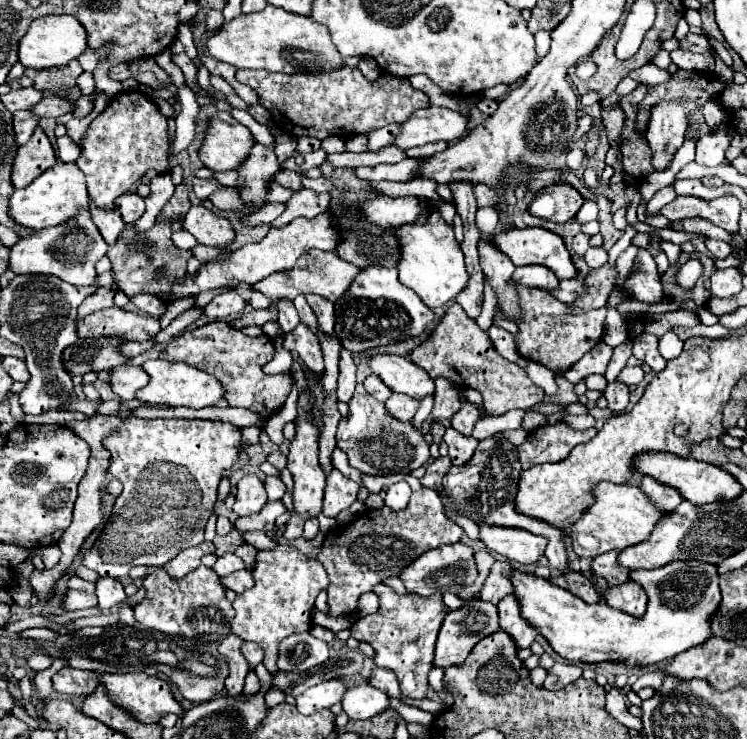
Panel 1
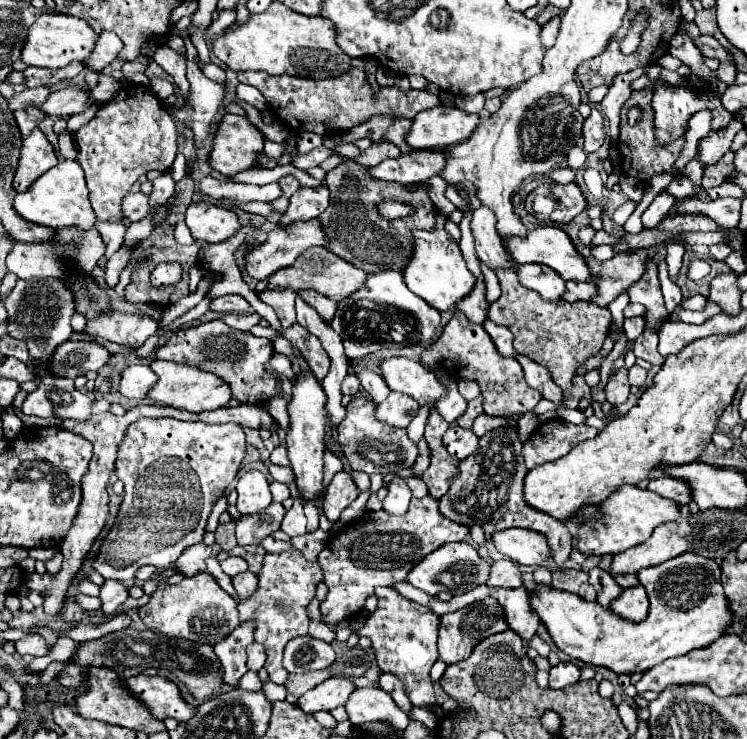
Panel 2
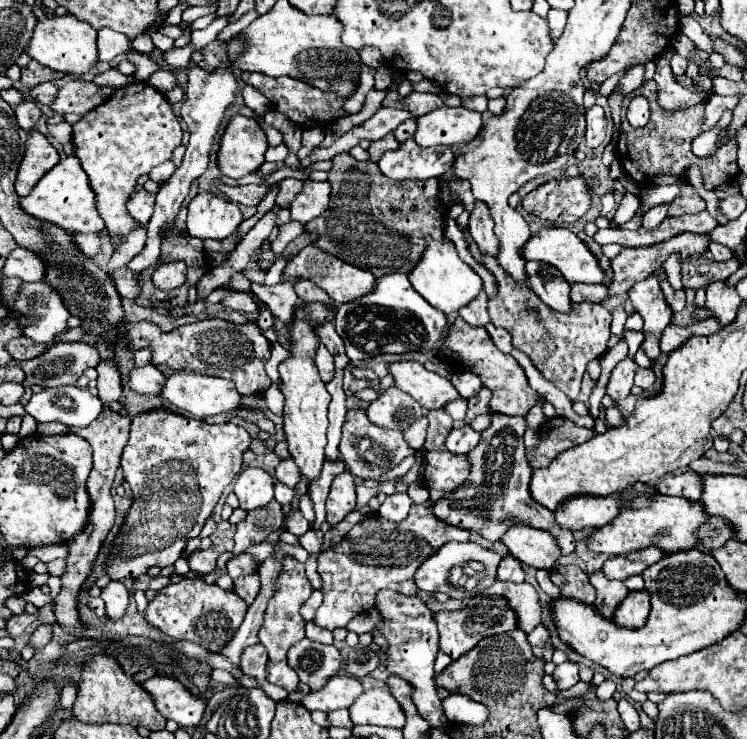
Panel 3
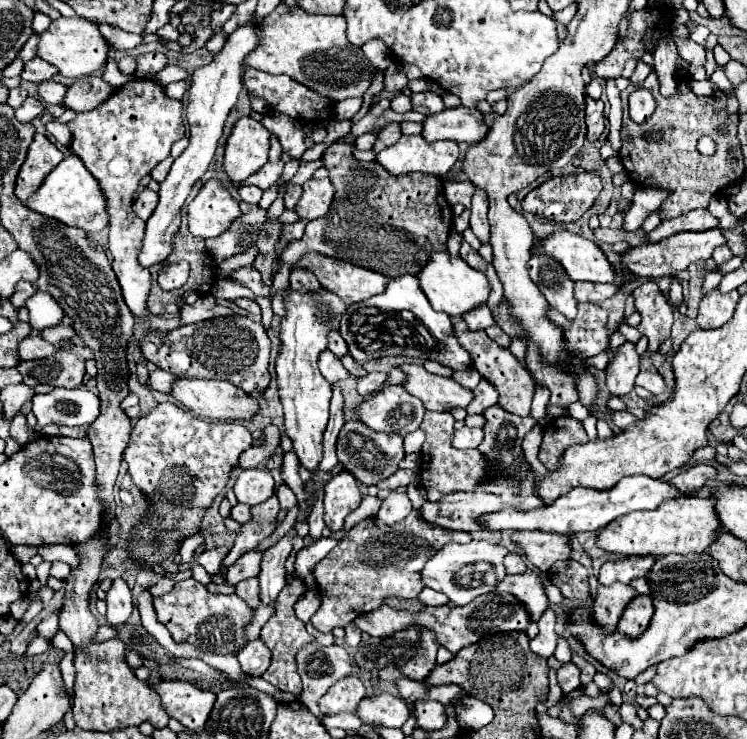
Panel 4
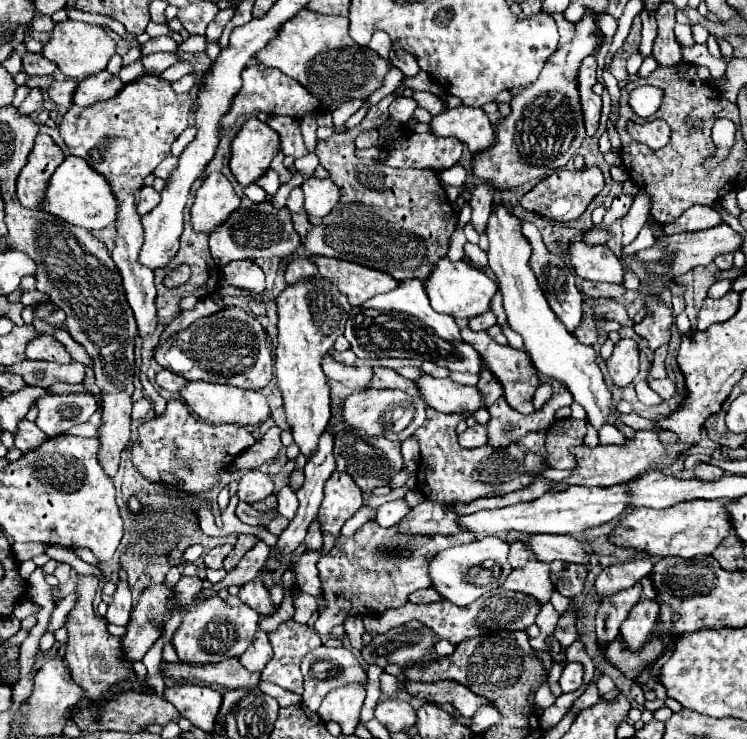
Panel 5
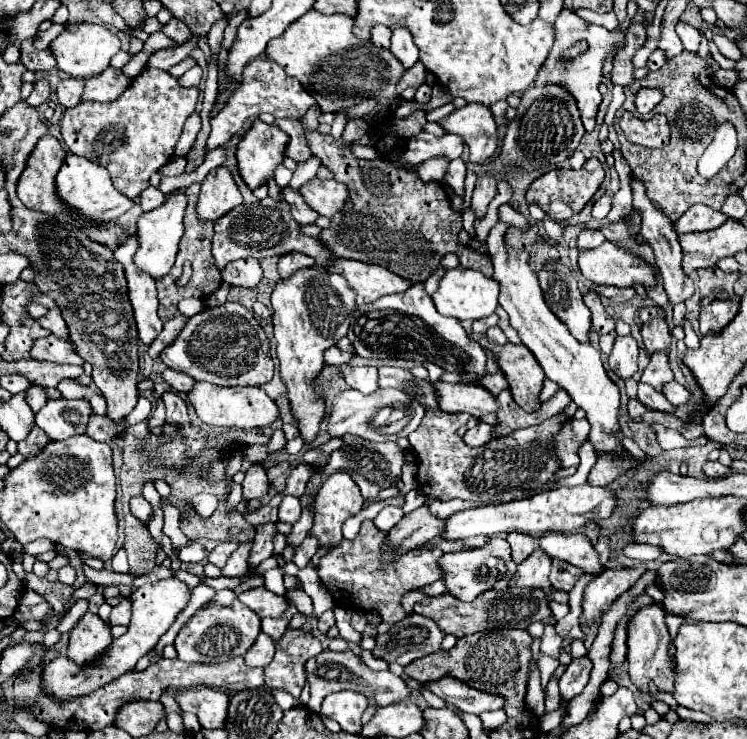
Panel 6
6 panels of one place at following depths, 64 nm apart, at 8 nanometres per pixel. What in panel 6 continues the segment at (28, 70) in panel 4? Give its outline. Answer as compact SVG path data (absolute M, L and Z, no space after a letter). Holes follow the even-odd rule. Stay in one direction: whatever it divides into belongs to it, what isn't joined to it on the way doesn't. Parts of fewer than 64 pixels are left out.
M32 38L24 40L20 44L20 52L22 52L20 62L26 66L26 70L38 72L38 70L52 70L56 66L56 60L52 60L52 56L48 56L48 50L32 48Z

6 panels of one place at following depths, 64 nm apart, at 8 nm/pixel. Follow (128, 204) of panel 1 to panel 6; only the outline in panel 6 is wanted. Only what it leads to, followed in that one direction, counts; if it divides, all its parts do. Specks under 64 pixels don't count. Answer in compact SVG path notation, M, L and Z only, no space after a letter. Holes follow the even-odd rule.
M148 186L148 188L140 194L140 208L142 208L144 212L150 212L150 210L158 208L162 202L164 202L164 194L162 194L158 188L154 188L154 186Z

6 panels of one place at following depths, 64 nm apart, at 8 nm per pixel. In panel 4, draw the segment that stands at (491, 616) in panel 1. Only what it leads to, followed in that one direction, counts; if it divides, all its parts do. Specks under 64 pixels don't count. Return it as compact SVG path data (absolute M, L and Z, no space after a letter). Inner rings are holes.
M506 592L482 594L466 606L452 606L452 604L436 606L436 608L428 606L424 612L420 612L420 616L416 616L416 620L420 620L420 624L428 624L428 628L432 628L436 632L438 642L452 654L458 654L468 644L478 642L482 638L482 634L526 630L530 624L528 612L524 612L524 608L520 608L520 604L516 604L516 598L508 596Z

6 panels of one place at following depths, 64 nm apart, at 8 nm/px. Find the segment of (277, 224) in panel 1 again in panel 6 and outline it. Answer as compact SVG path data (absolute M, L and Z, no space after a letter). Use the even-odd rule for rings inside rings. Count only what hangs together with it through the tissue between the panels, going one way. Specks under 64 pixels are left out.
M312 178L300 188L300 194L304 196L306 204L316 210L320 216L334 216L344 206L344 200L348 198L348 192L344 184L336 180L320 180Z

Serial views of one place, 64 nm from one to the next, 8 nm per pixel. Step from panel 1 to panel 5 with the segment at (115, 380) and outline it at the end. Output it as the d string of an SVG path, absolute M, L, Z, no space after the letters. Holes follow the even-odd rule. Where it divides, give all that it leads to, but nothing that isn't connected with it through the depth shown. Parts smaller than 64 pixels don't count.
M160 370L158 374L156 374L156 384L160 386L160 388L164 388L164 390L168 390L168 392L176 392L176 390L180 390L182 386L184 386L184 378L182 376L176 376L174 372L168 372L168 370Z

